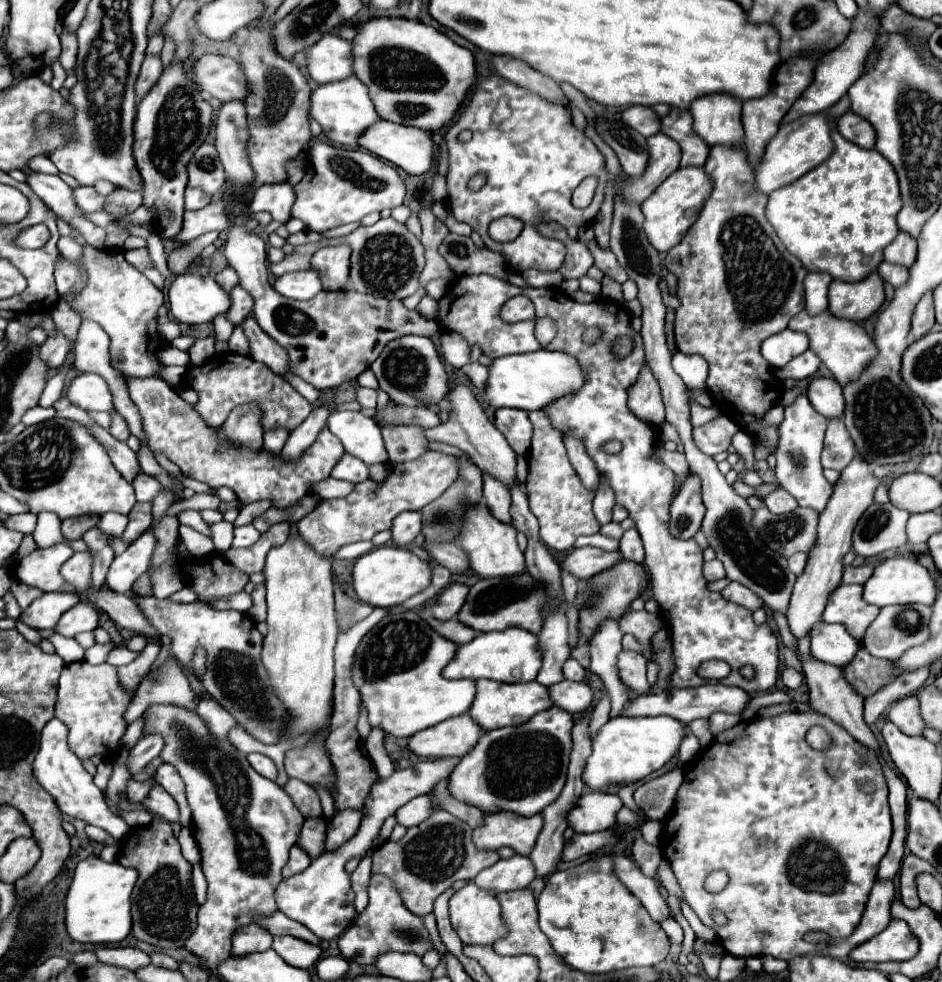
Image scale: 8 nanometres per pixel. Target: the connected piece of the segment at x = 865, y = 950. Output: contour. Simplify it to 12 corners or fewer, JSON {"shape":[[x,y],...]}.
{"shape":[[904,921],[890,925],[850,953],[858,963],[908,961],[918,939]]}

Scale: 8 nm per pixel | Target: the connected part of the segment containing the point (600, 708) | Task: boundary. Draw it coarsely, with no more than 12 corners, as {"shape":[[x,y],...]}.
{"shape":[[604,691],[590,719],[590,735],[610,719],[610,697]]}

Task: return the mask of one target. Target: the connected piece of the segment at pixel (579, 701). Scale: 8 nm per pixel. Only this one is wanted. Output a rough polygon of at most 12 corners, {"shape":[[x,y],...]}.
{"shape":[[564,679],[550,685],[552,703],[582,713],[592,703],[586,683]]}

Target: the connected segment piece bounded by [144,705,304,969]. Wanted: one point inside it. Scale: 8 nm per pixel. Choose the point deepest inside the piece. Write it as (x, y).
(244, 824)

